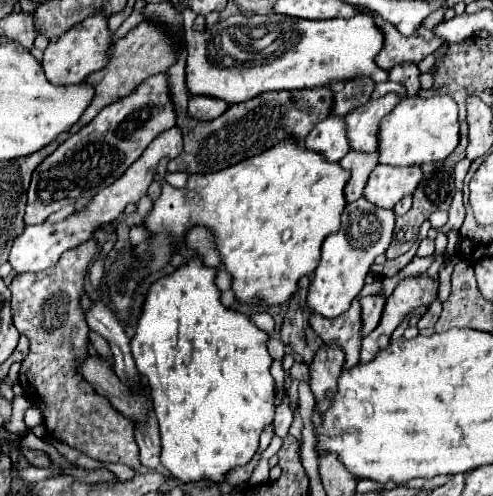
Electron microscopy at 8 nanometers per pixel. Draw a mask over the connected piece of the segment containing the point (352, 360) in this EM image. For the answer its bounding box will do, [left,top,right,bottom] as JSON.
[311,301,361,369]

